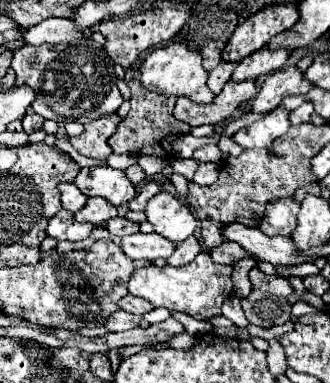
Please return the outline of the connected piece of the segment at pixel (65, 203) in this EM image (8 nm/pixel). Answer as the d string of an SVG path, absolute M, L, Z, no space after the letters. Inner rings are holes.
M60 183L58 189L60 189L60 195L62 195L62 207L66 211L76 213L76 211L80 211L84 207L88 197L84 193L80 193L80 189L74 183Z

